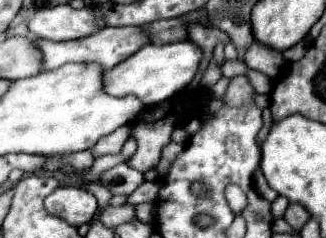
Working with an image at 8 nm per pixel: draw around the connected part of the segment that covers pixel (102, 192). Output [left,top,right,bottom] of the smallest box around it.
[85,181,113,211]

